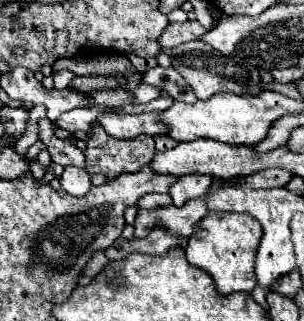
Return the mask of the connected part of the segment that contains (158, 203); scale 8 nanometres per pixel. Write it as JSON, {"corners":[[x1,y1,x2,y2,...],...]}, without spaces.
{"corners":[[150,193,150,195,144,195,144,199,138,201,138,207,142,209,158,209,158,207,168,207,172,205,172,197,166,193,166,195,160,195,160,193]]}

